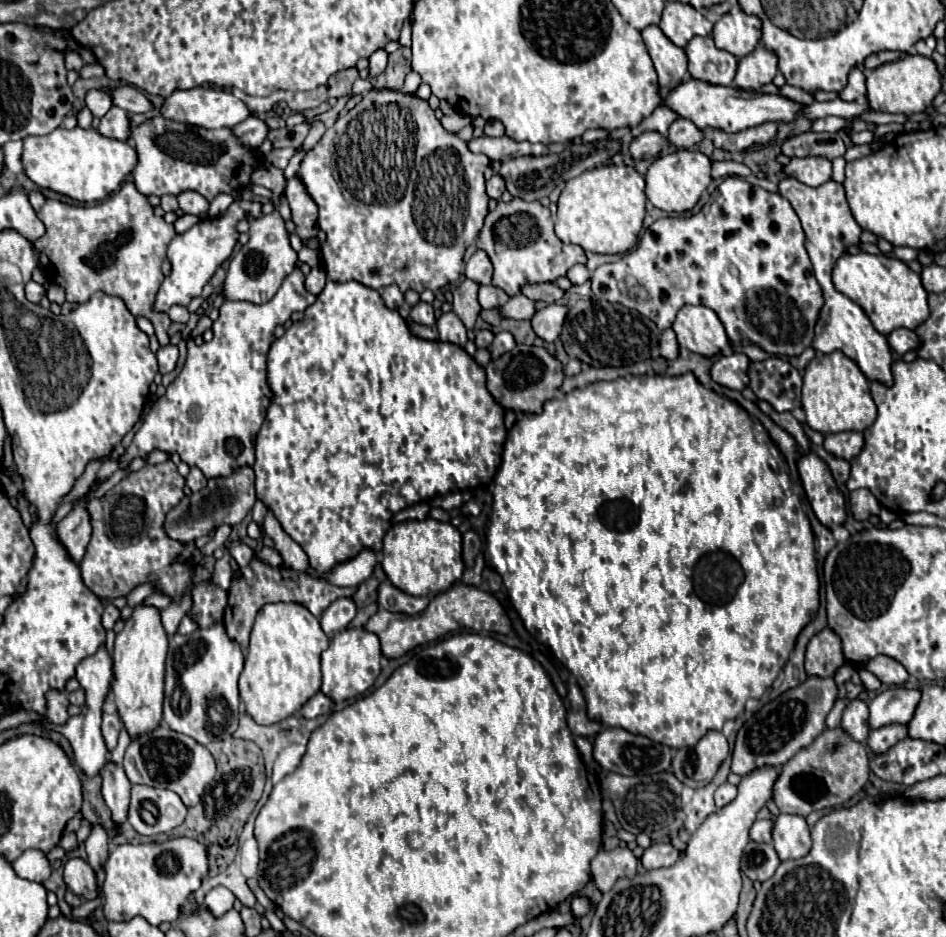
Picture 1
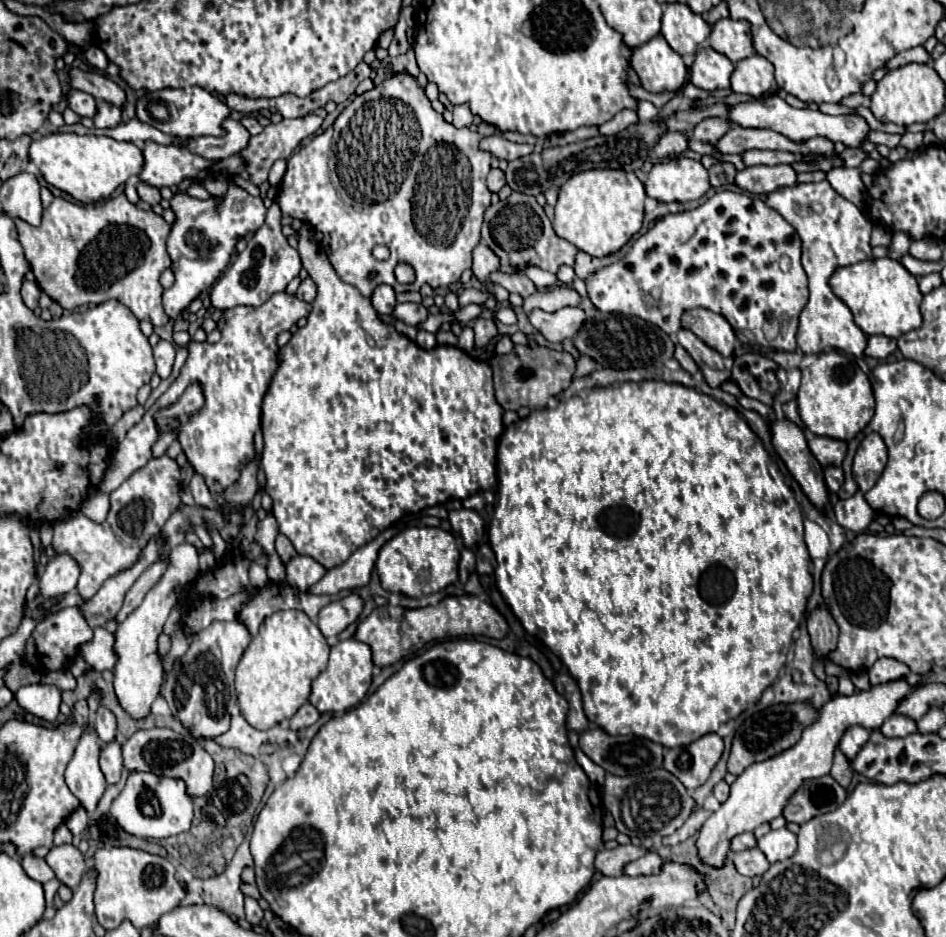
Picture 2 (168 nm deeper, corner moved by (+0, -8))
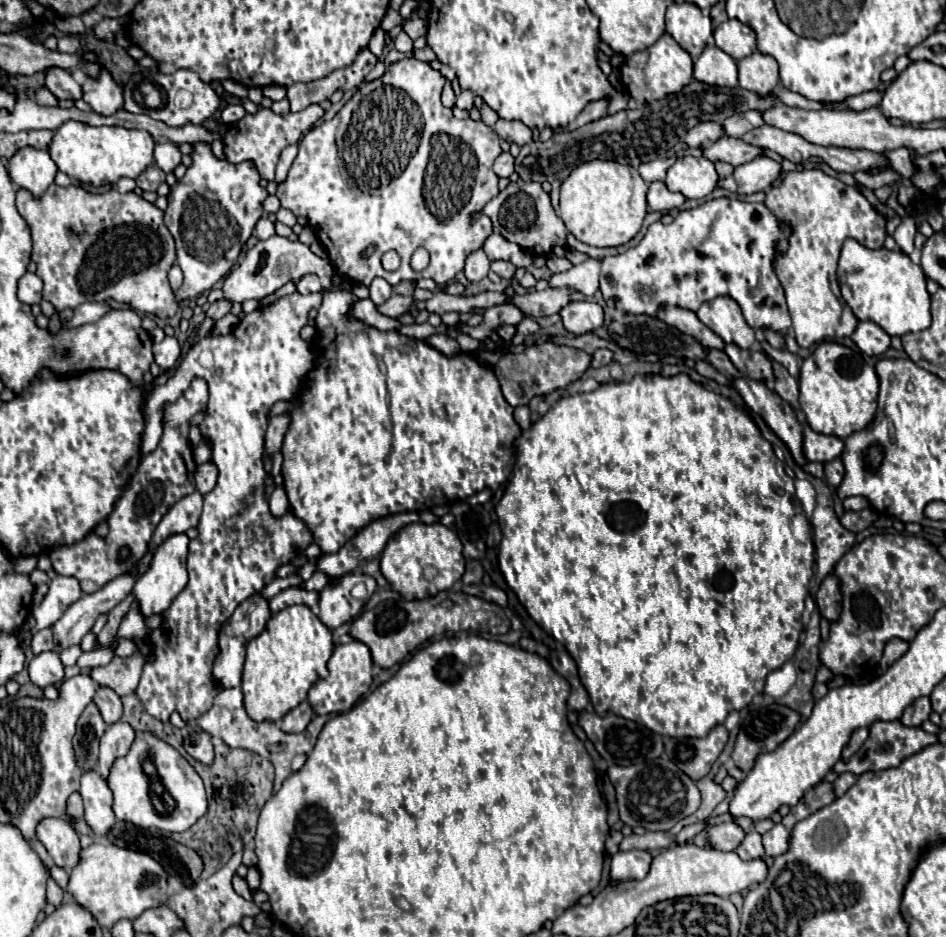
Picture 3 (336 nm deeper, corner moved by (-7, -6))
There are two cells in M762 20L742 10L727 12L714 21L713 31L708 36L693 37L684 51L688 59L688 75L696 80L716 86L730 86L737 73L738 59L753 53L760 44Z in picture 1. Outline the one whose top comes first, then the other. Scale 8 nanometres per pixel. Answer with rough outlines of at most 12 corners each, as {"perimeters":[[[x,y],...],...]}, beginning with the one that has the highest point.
{"perimeters":[[[727,12],[710,35],[717,48],[740,59],[760,44],[762,20]],[[711,35],[693,37],[684,51],[688,75],[730,86],[738,58]]]}

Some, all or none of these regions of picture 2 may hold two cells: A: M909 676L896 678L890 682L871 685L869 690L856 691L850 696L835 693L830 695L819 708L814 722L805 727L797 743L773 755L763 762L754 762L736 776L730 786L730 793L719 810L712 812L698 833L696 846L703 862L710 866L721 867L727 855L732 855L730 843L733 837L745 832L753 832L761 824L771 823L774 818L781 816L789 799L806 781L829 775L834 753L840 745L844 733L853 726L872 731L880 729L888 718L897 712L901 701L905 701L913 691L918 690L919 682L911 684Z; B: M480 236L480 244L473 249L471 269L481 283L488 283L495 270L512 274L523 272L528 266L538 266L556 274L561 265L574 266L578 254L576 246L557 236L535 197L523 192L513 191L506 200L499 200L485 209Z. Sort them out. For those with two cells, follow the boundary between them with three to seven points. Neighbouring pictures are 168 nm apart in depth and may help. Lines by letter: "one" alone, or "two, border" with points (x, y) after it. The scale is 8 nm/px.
A: one
B: two, border (481, 241), (499, 258), (500, 269)

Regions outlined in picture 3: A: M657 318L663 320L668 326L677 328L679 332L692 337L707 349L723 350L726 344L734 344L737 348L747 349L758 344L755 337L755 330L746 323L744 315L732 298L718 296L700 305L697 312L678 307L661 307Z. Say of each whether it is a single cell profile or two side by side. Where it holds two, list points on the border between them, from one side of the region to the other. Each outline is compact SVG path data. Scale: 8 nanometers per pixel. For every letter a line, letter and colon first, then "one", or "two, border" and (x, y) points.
A: two, border (695, 312), (695, 315), (726, 343)

